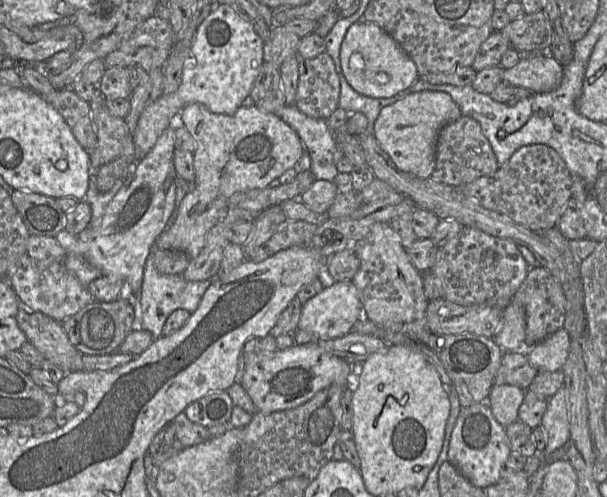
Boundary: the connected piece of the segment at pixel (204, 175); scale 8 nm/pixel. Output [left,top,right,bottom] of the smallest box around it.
[156,103,304,258]

